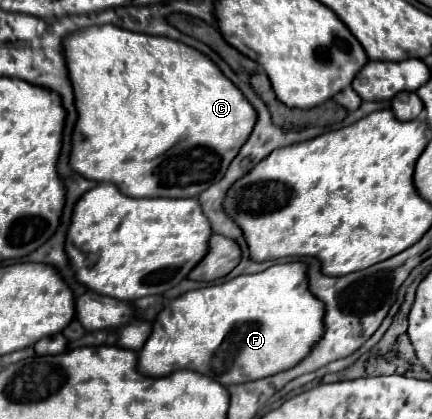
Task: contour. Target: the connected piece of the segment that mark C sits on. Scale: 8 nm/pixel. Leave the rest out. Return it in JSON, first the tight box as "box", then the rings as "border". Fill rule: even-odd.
{"box":[63,24,253,196],"border":[[[103,24],[69,34],[63,40],[63,56],[77,106],[69,166],[87,180],[115,184],[125,196],[199,196],[223,178],[233,154],[253,130],[253,108],[245,96],[205,54],[183,42]]]}

